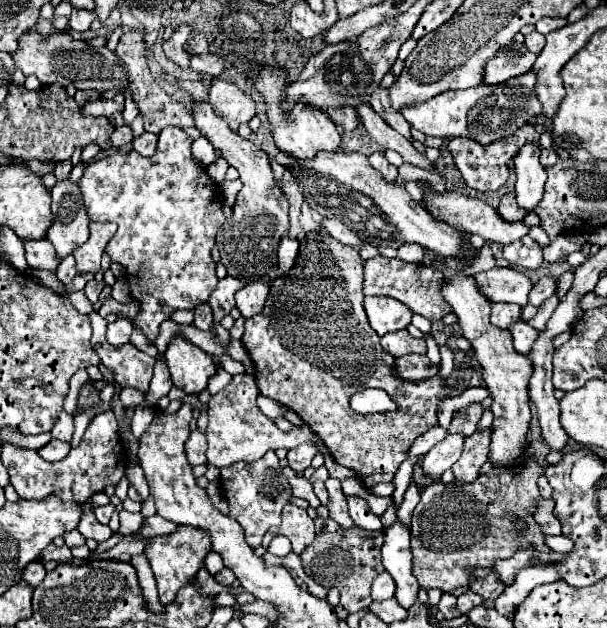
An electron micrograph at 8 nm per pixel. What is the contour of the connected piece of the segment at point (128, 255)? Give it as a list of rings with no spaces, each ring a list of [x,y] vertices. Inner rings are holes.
[[[167,126],[159,134],[159,146],[153,156],[139,156],[133,152],[105,156],[101,160],[89,162],[81,180],[77,182],[89,220],[109,220],[117,224],[117,232],[109,240],[105,252],[113,262],[125,266],[131,294],[141,302],[141,312],[137,314],[135,324],[151,342],[159,334],[159,324],[167,320],[173,310],[193,310],[197,304],[207,302],[209,294],[217,286],[215,260],[211,250],[215,246],[217,230],[225,218],[221,212],[221,202],[213,190],[217,186],[205,168],[193,160],[191,142],[193,140],[181,128]]]

